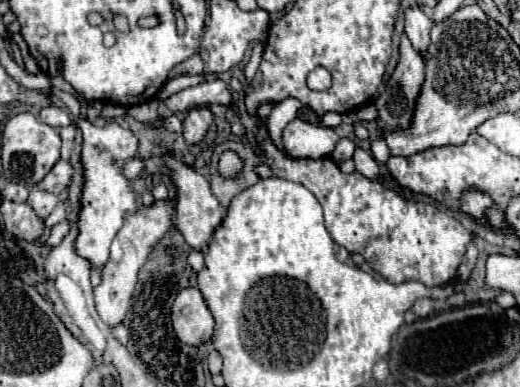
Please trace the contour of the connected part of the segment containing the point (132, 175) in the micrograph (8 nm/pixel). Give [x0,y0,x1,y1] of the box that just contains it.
[123,158,145,179]

